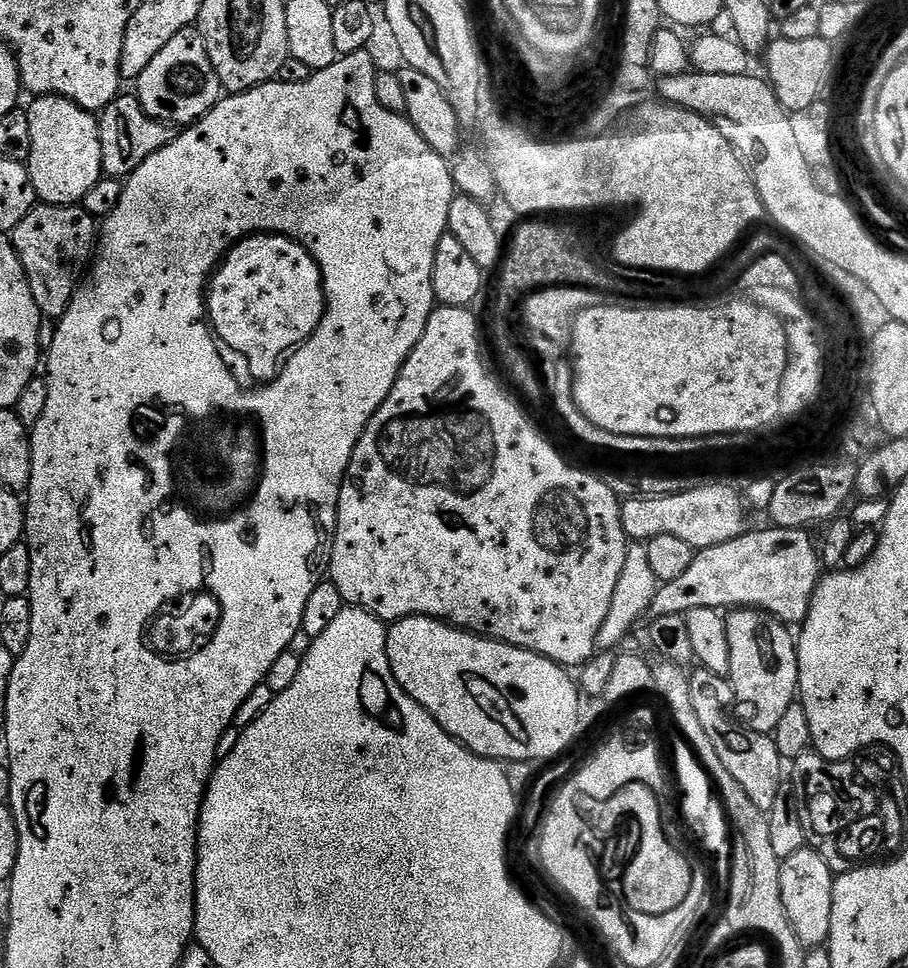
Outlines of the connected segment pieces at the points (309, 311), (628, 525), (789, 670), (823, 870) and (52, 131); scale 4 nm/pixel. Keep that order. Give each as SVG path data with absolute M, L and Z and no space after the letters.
M257 234L240 241L220 261L206 289L206 319L217 341L244 359L256 382L276 378L278 365L310 339L323 313L322 274L309 252L289 236Z
M701 483L686 494L625 499L620 505L620 521L629 541L647 542L658 538L658 534L670 534L670 538L682 538L682 542L690 542L692 548L699 550L743 536L746 531L744 512L746 505L739 491L724 484Z
M754 608L729 611L724 625L730 648L727 679L732 682L736 704L745 704L743 723L749 732L770 734L774 726L778 726L784 711L798 700L797 637L788 633L791 632L789 625Z
M805 846L798 854L790 854L780 865L780 881L782 882L782 906L786 910L786 918L805 949L811 950L827 945L830 934L830 910L834 910L834 882L836 876L830 865L829 857Z
M38 96L31 102L26 108L30 118L30 182L43 203L79 205L104 170L99 119L61 96Z

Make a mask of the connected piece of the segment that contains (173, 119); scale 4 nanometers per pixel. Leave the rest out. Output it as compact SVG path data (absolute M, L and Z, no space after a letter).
M195 27L182 30L162 46L150 66L134 82L134 95L150 118L173 126L187 126L202 119L222 99L220 79L206 54Z

